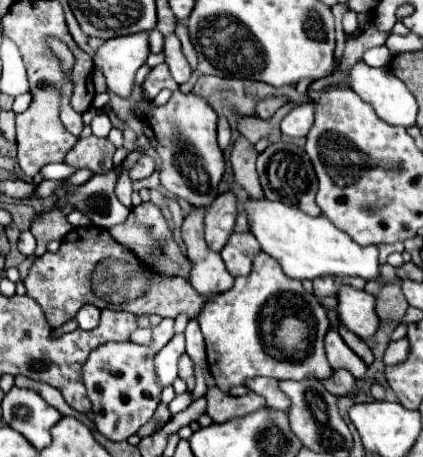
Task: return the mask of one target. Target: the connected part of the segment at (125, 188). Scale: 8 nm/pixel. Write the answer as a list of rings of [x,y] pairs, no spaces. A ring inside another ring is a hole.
[[[124,171],[122,177],[118,179],[116,197],[118,197],[128,209],[132,209],[132,183],[130,183],[130,179],[128,179],[128,171]]]

